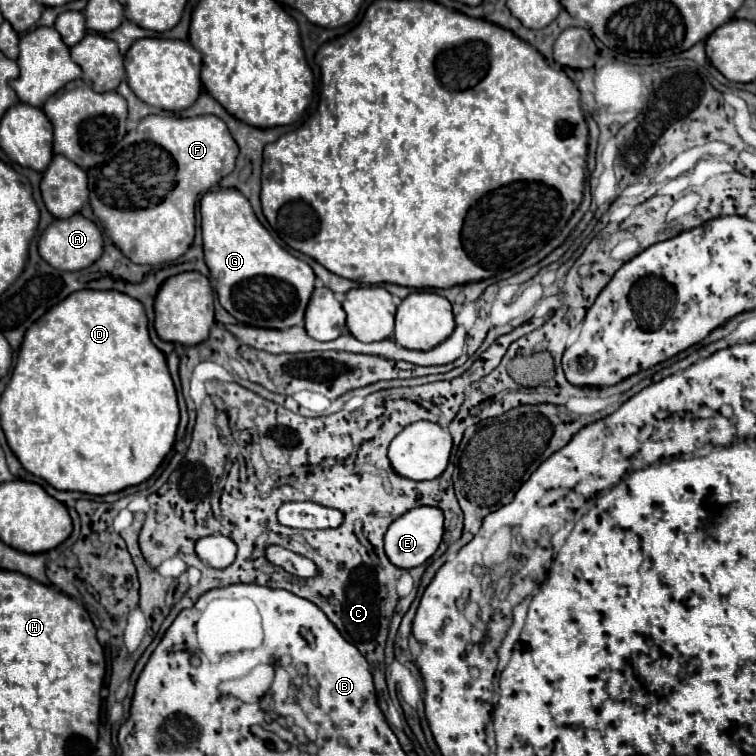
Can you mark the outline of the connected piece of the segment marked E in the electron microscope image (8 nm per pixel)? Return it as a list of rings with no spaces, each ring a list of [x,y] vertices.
[[[422,505],[416,509],[410,509],[408,513],[404,513],[402,517],[398,517],[386,531],[384,535],[384,551],[388,555],[388,559],[402,569],[412,569],[422,565],[424,561],[428,561],[438,545],[442,543],[444,537],[444,517],[440,509],[434,509],[430,505]]]

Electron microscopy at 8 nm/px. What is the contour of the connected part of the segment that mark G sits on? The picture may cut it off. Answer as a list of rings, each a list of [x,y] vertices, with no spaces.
[[[220,189],[208,191],[200,199],[200,215],[202,215],[202,239],[204,239],[204,261],[214,279],[214,289],[220,305],[238,321],[252,327],[266,329],[288,329],[294,325],[302,325],[304,309],[310,301],[316,275],[310,265],[302,259],[296,259],[286,249],[282,249],[266,227],[256,219],[248,199],[236,189]]]

